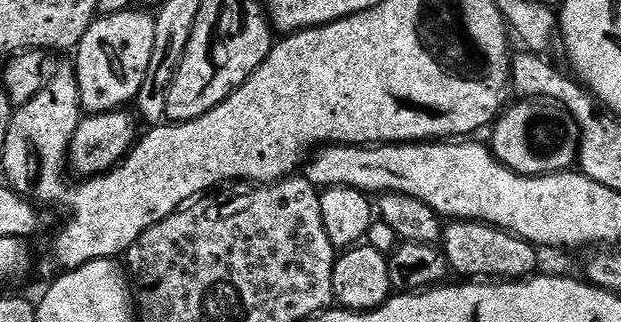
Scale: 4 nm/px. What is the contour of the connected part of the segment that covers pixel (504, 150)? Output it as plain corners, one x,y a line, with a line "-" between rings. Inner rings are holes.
518,101
507,106
493,124
492,150
508,169
521,175
554,175
578,162
578,126
565,107
549,101

